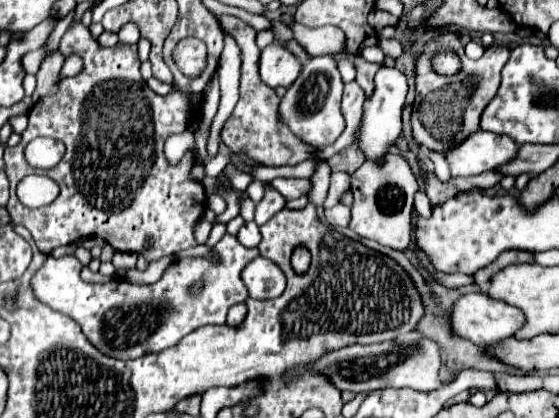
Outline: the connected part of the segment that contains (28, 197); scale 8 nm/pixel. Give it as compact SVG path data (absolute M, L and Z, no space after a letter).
M25 176L17 186L17 196L21 204L29 208L47 206L57 198L57 194L59 194L59 186L47 176Z

